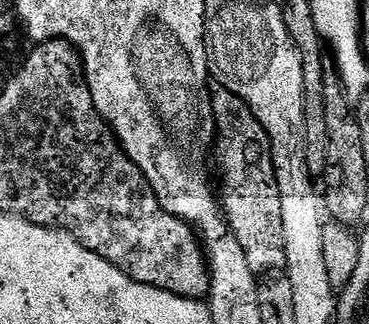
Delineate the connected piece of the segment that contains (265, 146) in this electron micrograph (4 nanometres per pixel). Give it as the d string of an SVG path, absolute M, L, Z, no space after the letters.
M218 86L211 88L211 109L215 115L215 142L213 145L214 151L217 153L217 164L223 167L223 192L221 188L221 211L231 226L232 232L235 233L236 239L239 240L241 246L247 255L249 266L259 274L262 272L270 273L272 270L286 269L287 263L285 262L285 238L281 230L281 200L279 198L279 191L277 190L277 178L275 177L275 167L271 161L271 139L267 137L267 131L261 126L261 122L257 122L257 118L253 114L253 110L249 110L249 106L241 98L237 98L237 94L233 94L229 90L220 88Z

